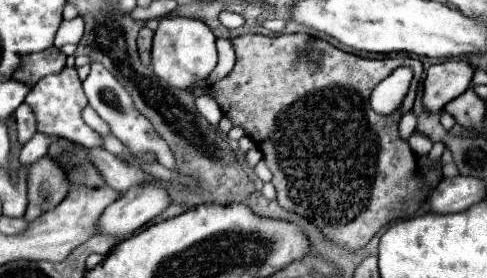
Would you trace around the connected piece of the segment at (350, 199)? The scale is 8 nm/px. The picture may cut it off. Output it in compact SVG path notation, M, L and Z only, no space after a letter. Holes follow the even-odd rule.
M244 34L230 38L230 42L236 50L236 66L224 80L212 86L212 96L220 104L224 116L228 116L234 126L246 128L246 134L264 152L268 168L274 174L272 184L278 192L278 204L284 210L306 216L328 240L352 250L366 246L370 238L392 220L408 218L420 210L426 202L426 194L422 194L426 182L418 172L416 154L398 132L402 110L410 110L416 100L416 90L424 70L418 58L360 58L306 34ZM398 66L410 66L414 70L414 84L406 98L408 108L382 118L370 108L368 98L372 88Z

